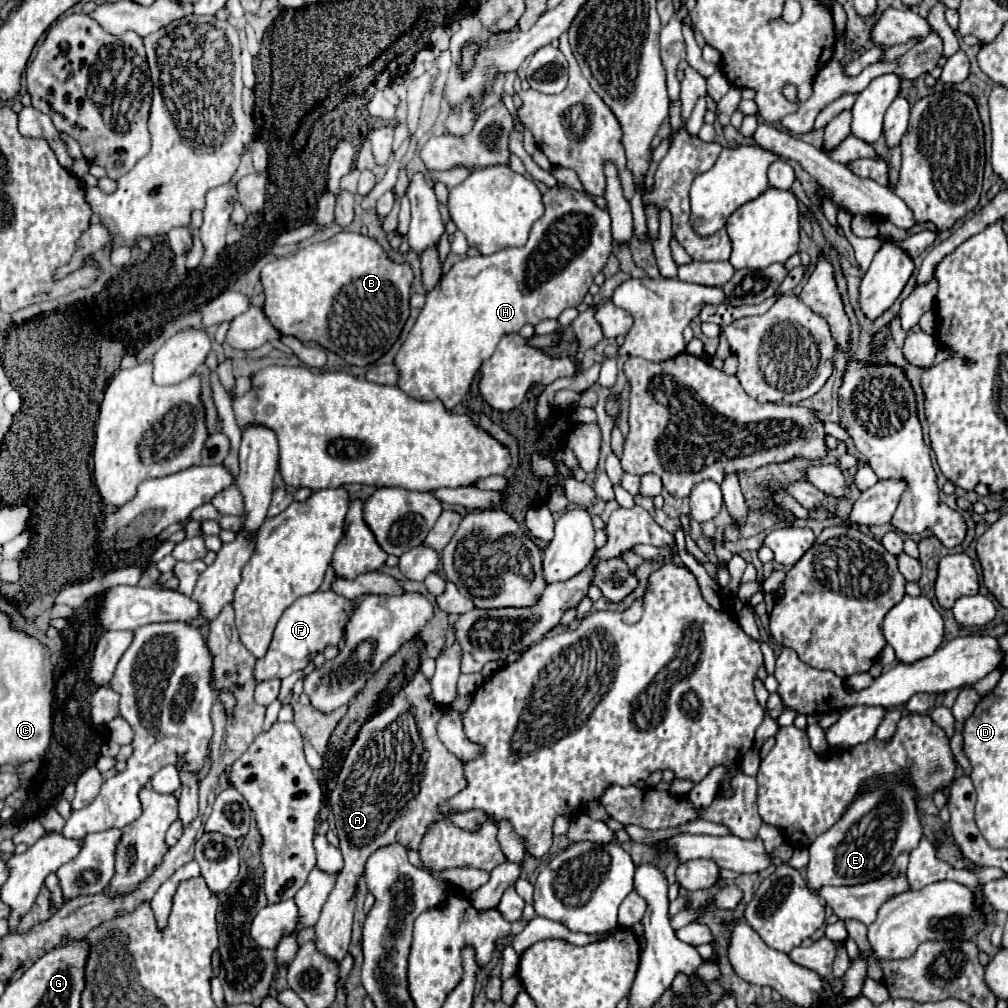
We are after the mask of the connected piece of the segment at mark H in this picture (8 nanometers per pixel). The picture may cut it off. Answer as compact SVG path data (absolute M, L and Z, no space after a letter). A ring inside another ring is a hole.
M557 183L555 187L551 187L545 195L543 195L543 205L545 205L545 215L533 225L531 233L529 233L529 239L523 247L507 247L503 251L497 251L493 255L477 255L477 257L465 257L461 259L459 263L455 263L447 273L443 273L443 277L439 279L439 283L427 293L427 303L425 307L421 309L413 329L409 331L409 337L405 339L405 343L401 345L397 357L395 357L395 365L399 367L399 387L403 391L407 391L407 395L415 397L415 399L441 399L445 403L447 409L453 409L457 403L463 401L463 397L467 395L469 391L469 385L475 377L475 373L479 371L481 363L487 361L493 351L497 349L499 341L503 335L507 333L517 333L525 323L531 323L531 325L537 325L539 321L545 321L545 319L557 319L565 309L569 307L577 307L583 297L587 295L589 287L593 285L593 277L597 273L601 273L601 269L605 267L609 255L611 255L611 249L613 249L613 239L611 239L611 217L609 217L609 211L605 207L599 207L595 205L593 201L593 195L589 195L587 191L577 191L565 183Z

